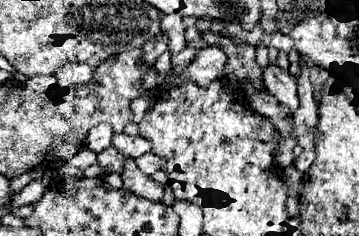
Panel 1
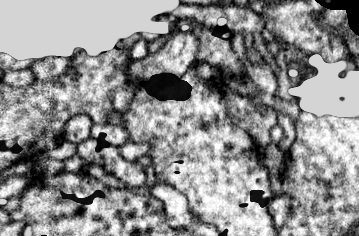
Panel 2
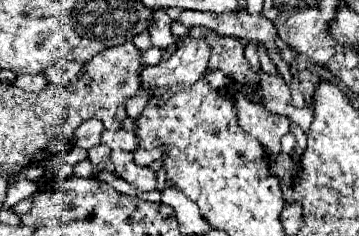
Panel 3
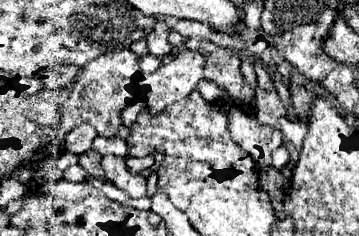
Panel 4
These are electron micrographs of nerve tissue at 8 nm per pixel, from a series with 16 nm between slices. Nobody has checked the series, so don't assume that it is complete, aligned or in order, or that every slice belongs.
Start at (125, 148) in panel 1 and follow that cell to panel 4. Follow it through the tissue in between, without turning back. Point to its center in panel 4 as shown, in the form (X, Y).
(115, 146)

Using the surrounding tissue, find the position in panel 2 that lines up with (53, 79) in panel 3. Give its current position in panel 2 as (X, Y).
(40, 74)

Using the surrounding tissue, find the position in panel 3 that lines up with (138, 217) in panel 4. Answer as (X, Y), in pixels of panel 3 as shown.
(149, 209)

